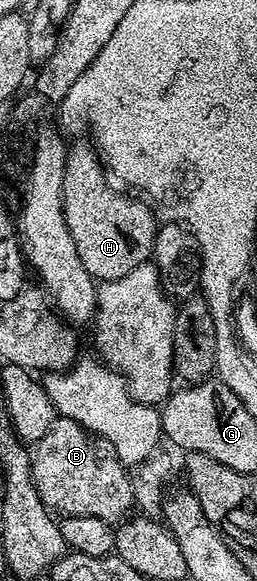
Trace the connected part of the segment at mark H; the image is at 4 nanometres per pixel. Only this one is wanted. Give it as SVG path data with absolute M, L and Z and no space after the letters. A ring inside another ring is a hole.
M78 144L75 148L73 145L66 153L62 205L68 232L72 234L72 242L76 242L76 254L80 254L84 270L88 270L95 281L105 282L124 278L124 274L151 259L160 224L145 199L137 195L121 196L110 188L111 181L99 153L87 144Z

